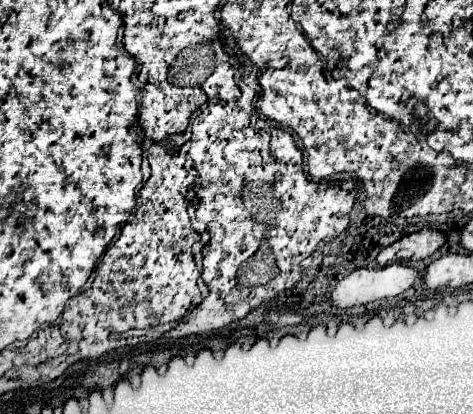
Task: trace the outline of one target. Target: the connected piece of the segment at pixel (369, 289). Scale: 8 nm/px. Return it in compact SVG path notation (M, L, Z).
M393 263L383 269L357 269L341 279L331 291L331 301L337 307L365 305L377 299L393 297L409 289L419 279L415 269Z

